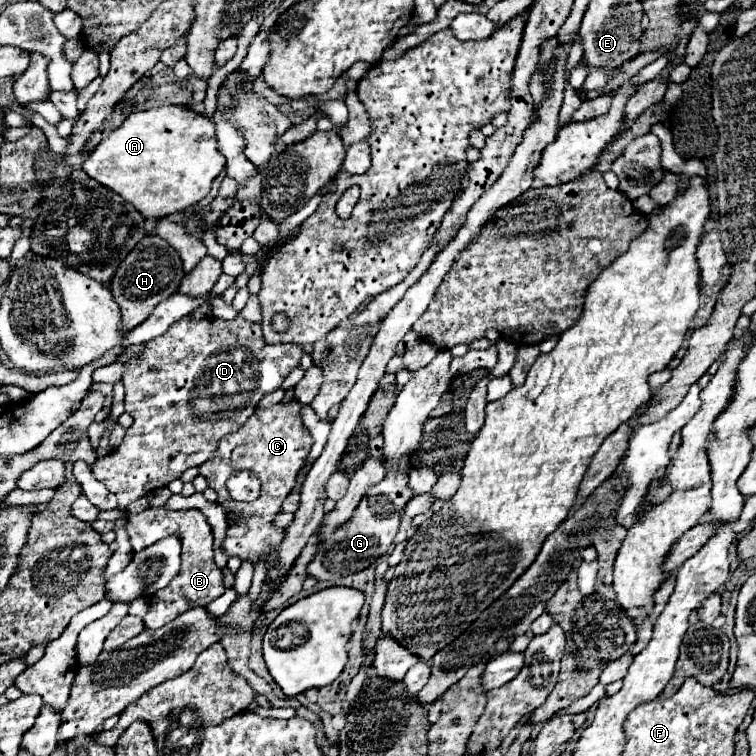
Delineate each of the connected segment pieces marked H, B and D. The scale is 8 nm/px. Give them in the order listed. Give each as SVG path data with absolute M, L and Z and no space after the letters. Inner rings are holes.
M145 236L119 264L113 280L111 280L111 294L113 300L121 308L121 332L129 332L135 326L139 326L153 308L169 298L183 280L183 268L181 258L175 248L171 248L163 238L159 236Z
M149 507L139 514L127 516L127 534L133 552L141 552L147 546L153 546L165 536L177 534L181 538L181 570L171 582L171 586L163 588L163 592L157 592L149 600L149 612L143 618L145 628L161 628L167 622L175 620L179 614L197 608L207 606L215 598L219 598L225 592L223 586L223 574L215 566L213 560L213 532L207 524L207 518L201 510L181 510L181 512L169 512L161 507Z
M241 314L235 320L193 320L189 316L177 320L163 336L149 340L139 360L125 368L125 412L133 416L133 426L113 454L109 452L95 462L95 478L117 496L119 508L125 510L133 500L181 478L187 468L211 460L219 440L237 432L265 394L281 388L287 374L299 366L301 354L301 346L295 344L265 344L261 324L249 322Z

